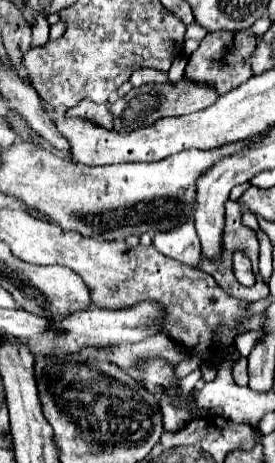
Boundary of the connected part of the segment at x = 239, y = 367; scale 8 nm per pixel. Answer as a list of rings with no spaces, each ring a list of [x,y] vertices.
[[[238,356],[238,360],[232,366],[232,376],[238,386],[246,386],[248,384],[247,366],[247,359],[242,356]]]

